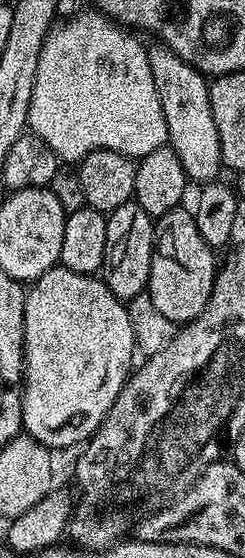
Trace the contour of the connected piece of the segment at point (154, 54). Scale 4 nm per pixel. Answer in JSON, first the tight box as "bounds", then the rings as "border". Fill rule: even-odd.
{"bounds":[147,39,222,183],"border":[[[156,39],[147,46],[150,59],[150,75],[154,75],[154,87],[162,103],[162,115],[166,115],[168,144],[182,159],[189,182],[212,183],[222,170],[218,127],[214,127],[214,115],[210,111],[210,81],[199,69],[182,59],[169,45]]]}

